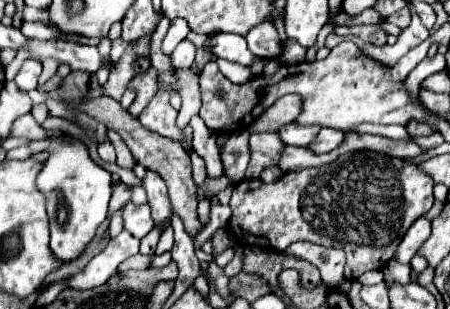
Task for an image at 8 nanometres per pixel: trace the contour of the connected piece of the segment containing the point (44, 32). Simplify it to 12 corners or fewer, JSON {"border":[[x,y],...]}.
{"border":[[23,23],[27,39],[57,39],[57,29],[43,23]]}

